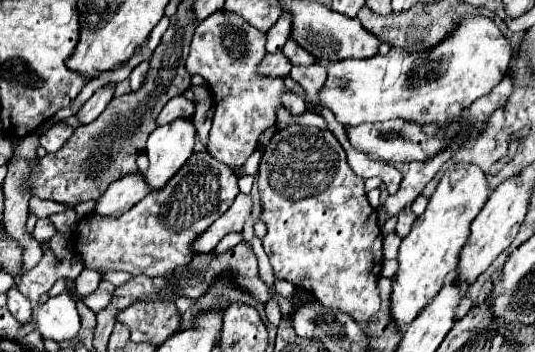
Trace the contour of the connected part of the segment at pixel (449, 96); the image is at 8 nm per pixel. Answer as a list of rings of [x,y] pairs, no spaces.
[[[471,17],[465,23],[461,23],[459,31],[455,31],[455,35],[451,35],[451,39],[443,41],[439,47],[433,47],[431,51],[419,51],[419,53],[409,53],[405,49],[391,49],[387,55],[375,55],[371,59],[343,59],[339,63],[333,63],[327,68],[327,83],[323,87],[323,103],[333,111],[333,115],[337,117],[337,121],[341,125],[361,125],[361,123],[375,123],[375,121],[387,121],[387,119],[405,119],[405,121],[417,121],[417,123],[445,123],[447,119],[457,119],[459,111],[463,111],[463,107],[469,107],[475,99],[487,95],[505,75],[507,75],[507,65],[511,59],[511,45],[505,39],[505,35],[501,33],[501,29],[485,17]]]

